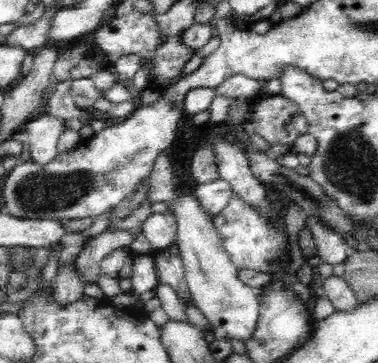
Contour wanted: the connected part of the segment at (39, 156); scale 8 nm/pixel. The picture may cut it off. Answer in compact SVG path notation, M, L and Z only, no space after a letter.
M43 112L28 120L23 128L28 134L31 160L39 165L53 162L58 156L58 136L63 130L63 120Z

